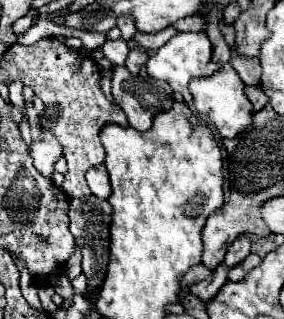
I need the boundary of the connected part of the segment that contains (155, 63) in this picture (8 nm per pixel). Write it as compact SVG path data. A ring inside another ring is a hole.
M198 31L198 33L178 33L178 35L174 35L166 45L162 45L162 47L146 61L146 71L148 71L148 75L154 77L154 79L170 83L170 87L184 97L186 105L190 105L188 81L190 81L192 77L212 75L218 67L216 67L210 59L212 59L212 43L210 43L210 39L206 37L204 31Z

